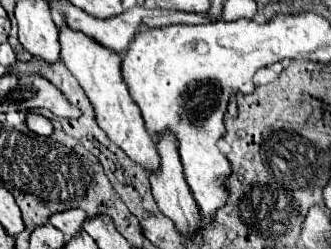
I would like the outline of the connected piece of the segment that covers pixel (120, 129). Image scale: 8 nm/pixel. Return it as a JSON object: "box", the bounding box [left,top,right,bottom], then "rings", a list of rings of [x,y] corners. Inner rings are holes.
{"box":[59,25,159,175],"rings":[[[63,25],[59,31],[59,43],[61,43],[61,61],[83,87],[85,95],[89,97],[89,101],[93,105],[95,121],[105,131],[109,141],[113,141],[119,149],[123,149],[125,155],[131,161],[135,161],[139,167],[143,167],[149,175],[157,173],[159,171],[159,153],[155,149],[153,139],[145,131],[139,107],[133,103],[133,99],[129,97],[127,85],[123,83],[121,57],[117,57],[117,53],[113,53],[109,49],[103,49],[91,37],[69,29],[67,25]]]}

